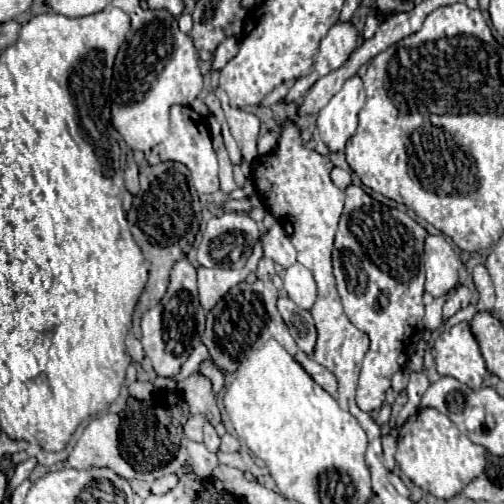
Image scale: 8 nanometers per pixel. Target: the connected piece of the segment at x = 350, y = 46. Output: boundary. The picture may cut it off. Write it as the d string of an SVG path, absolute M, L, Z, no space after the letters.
M349 21L335 23L329 29L329 33L321 39L321 47L315 59L313 73L317 77L323 77L329 71L339 69L355 47L357 47L357 29Z

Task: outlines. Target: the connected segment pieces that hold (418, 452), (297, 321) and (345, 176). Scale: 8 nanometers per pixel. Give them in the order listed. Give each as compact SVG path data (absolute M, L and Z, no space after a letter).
M431 407L417 409L399 431L397 455L395 455L401 471L423 491L439 497L451 499L475 477L485 473L485 449L477 443L471 443L467 435L463 435L447 415L435 411Z
M281 295L277 299L277 309L279 309L283 321L287 323L297 345L309 355L313 351L315 339L317 339L317 331L315 331L311 313L305 309L299 309L295 303L291 303L291 299L287 295Z
M333 167L331 169L331 181L339 187L339 189L345 189L349 183L351 183L351 175L339 167Z

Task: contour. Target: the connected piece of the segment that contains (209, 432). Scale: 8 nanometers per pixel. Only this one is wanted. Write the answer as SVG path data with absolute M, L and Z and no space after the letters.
M205 423L205 427L203 427L203 431L205 431L205 447L209 449L209 451L217 451L219 449L219 435L215 433L215 429L213 429L213 425L211 423Z

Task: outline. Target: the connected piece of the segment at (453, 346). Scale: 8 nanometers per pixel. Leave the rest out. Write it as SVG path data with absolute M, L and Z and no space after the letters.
M467 321L443 331L435 341L433 355L439 375L455 377L471 389L481 387L487 369Z

